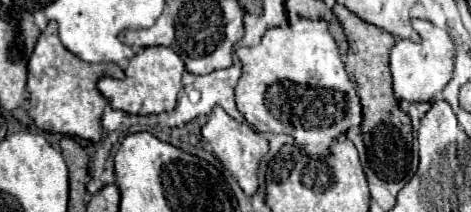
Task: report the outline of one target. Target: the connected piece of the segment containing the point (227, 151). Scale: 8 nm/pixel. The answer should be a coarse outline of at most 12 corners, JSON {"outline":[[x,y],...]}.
{"outline":[[214,108],[202,138],[252,196],[268,140]]}

